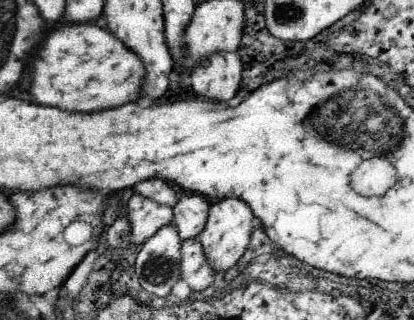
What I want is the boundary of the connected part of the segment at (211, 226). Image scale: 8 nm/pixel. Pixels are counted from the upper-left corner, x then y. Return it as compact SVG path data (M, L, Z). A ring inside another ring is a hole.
M223 199L223 201L213 201L211 203L207 223L195 239L201 243L209 267L215 273L219 273L219 271L227 271L229 267L239 263L239 257L249 247L249 235L255 227L257 227L257 219L253 217L253 211L245 201L241 201L241 199Z

